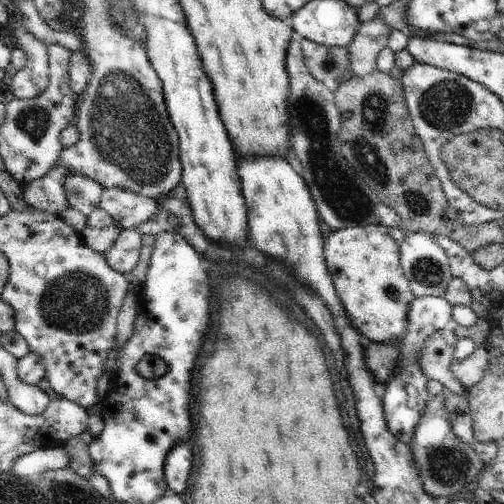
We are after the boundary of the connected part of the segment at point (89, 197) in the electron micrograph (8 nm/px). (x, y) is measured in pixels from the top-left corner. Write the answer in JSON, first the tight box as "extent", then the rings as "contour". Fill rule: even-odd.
{"extent":[64,175,104,217],"contour":[[[71,175],[64,184],[67,192],[67,202],[86,217],[92,210],[99,207],[104,189],[90,178],[83,175]]]}

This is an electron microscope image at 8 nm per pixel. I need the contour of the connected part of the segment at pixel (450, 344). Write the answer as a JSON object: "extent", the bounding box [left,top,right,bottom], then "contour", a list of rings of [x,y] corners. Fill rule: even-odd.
{"extent":[419,324,466,395],"contour":[[[453,324],[437,330],[425,340],[425,347],[419,357],[419,367],[429,380],[441,382],[448,392],[466,395],[462,383],[449,368],[458,341]]]}

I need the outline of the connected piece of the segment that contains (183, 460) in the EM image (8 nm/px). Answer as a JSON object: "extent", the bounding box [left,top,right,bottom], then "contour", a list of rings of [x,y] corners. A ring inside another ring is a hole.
{"extent":[164,444,192,494],"contour":[[[176,444],[168,454],[166,454],[166,462],[164,462],[164,476],[166,476],[167,486],[176,492],[176,494],[184,494],[186,484],[188,484],[188,476],[192,470],[192,448],[188,444]]]}

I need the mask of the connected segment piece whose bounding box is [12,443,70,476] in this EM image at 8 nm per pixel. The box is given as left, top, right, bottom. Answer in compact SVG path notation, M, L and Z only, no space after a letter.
M58 443L55 449L37 449L35 452L24 454L14 460L14 474L37 474L40 475L46 470L66 469L68 467L68 454L64 447Z

